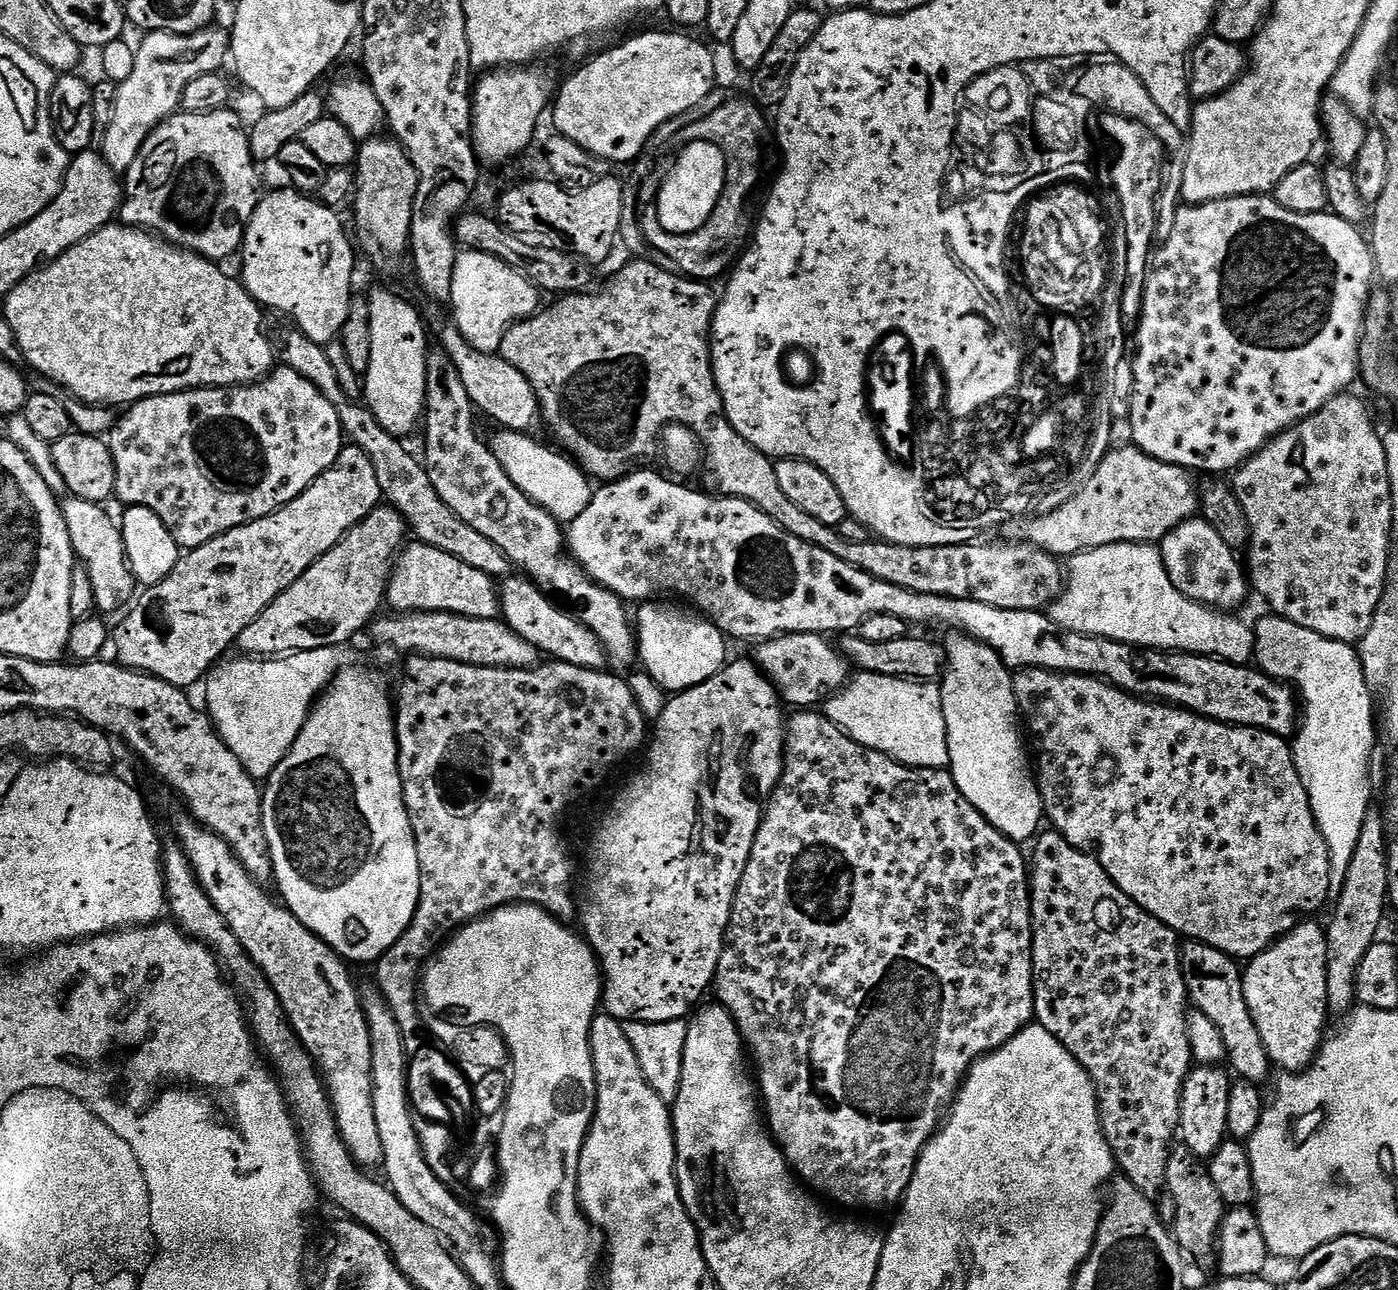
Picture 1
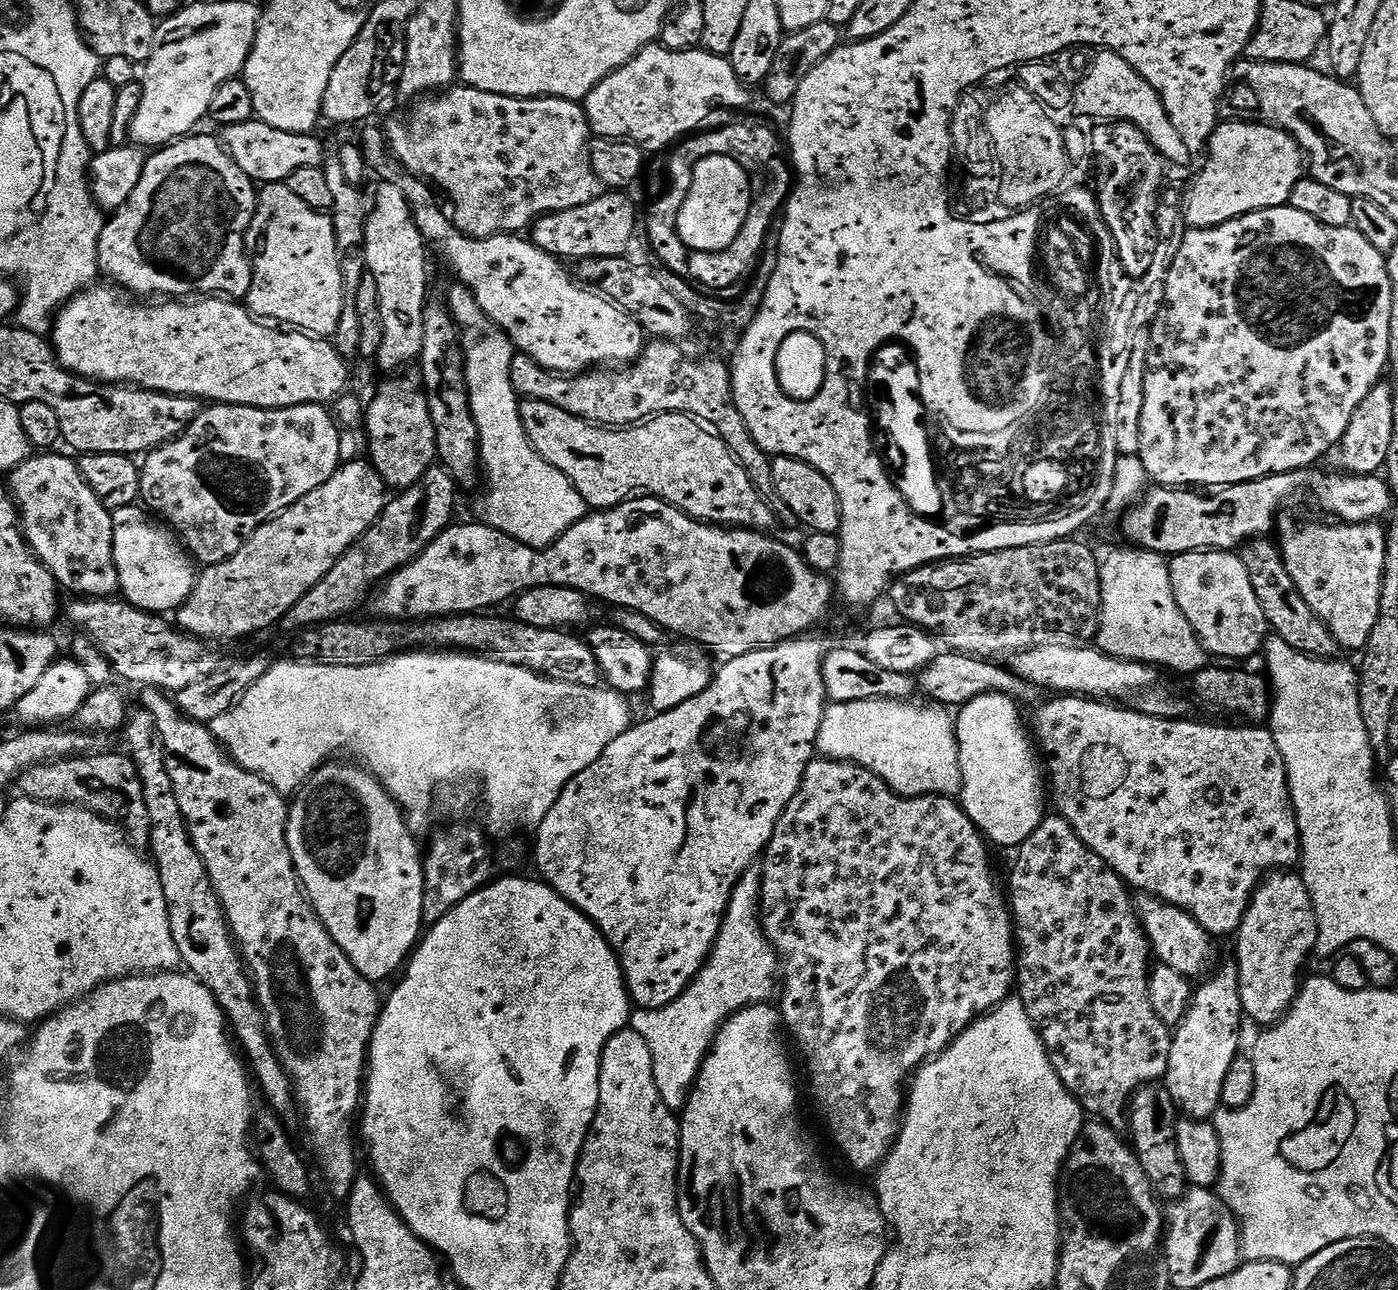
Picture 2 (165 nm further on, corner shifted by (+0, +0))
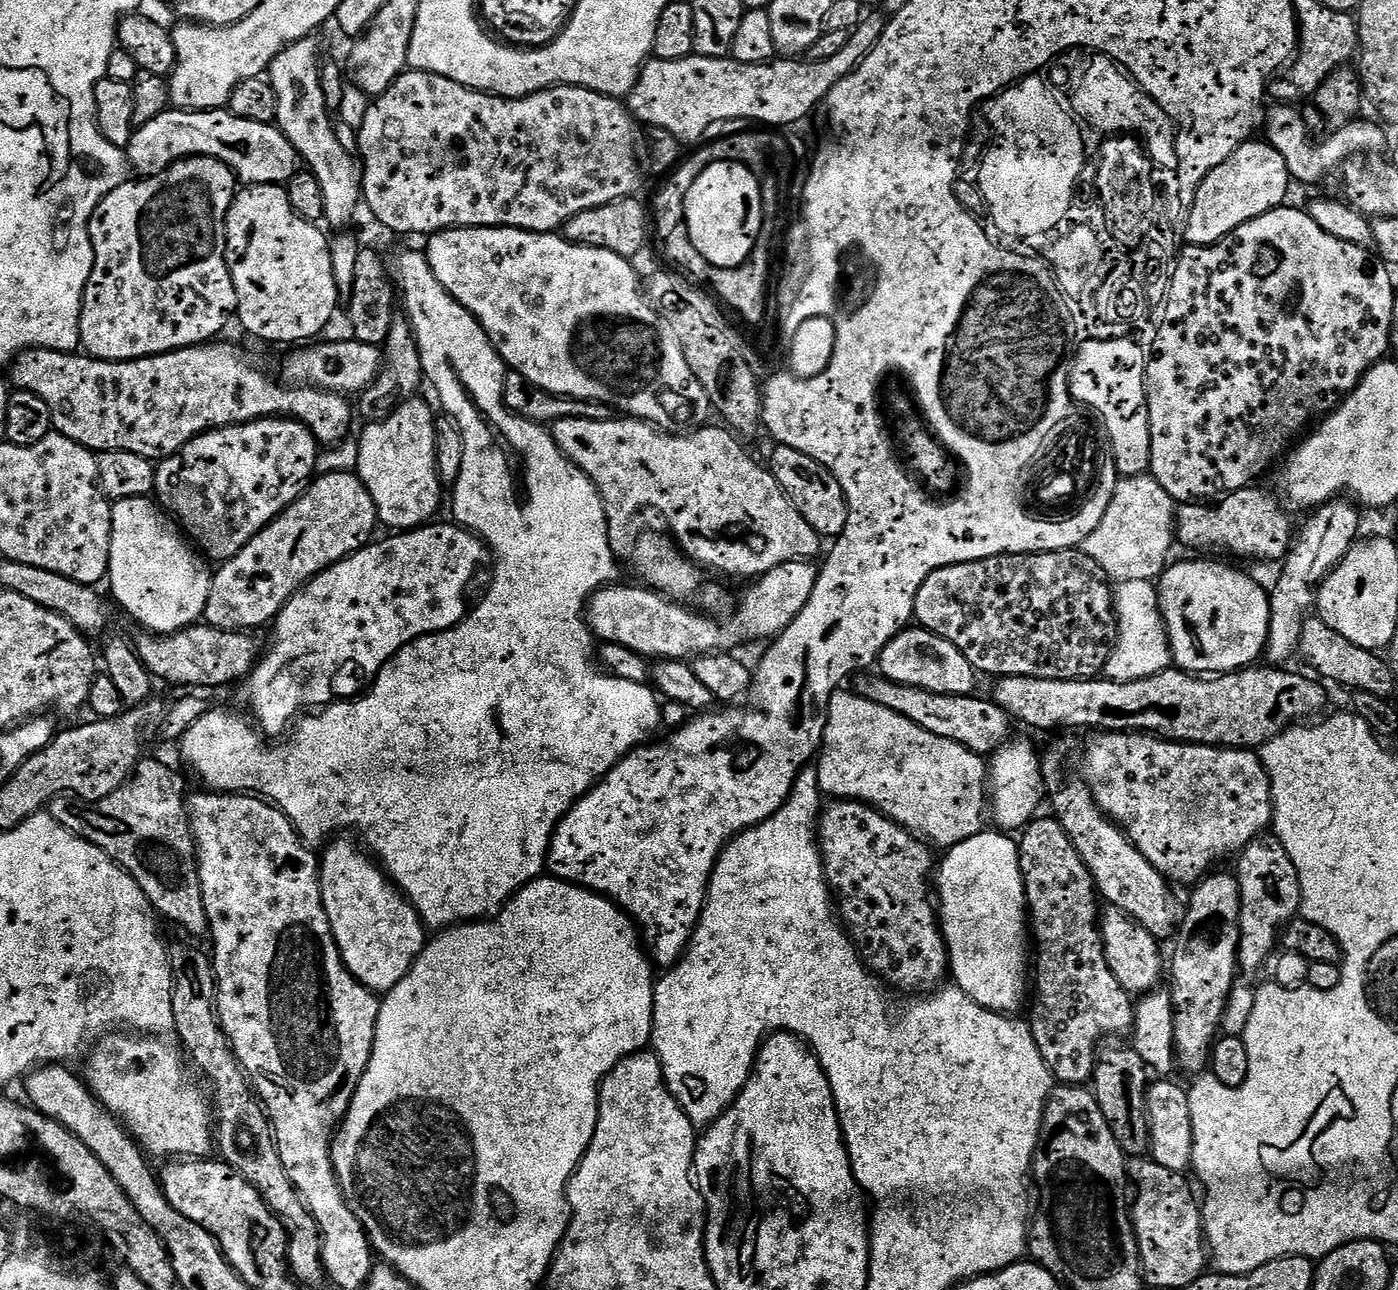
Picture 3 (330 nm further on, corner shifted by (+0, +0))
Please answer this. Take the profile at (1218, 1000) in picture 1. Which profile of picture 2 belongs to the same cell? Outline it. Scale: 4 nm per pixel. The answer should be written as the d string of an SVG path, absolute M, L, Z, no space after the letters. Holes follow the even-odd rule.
M1140 894L1135 897L1136 914L1140 918L1140 927L1148 938L1150 952L1159 963L1178 970L1189 978L1204 978L1213 971L1216 960L1216 948L1213 937L1209 936L1197 920L1173 904L1165 904L1156 896ZM1157 956L1157 957L1156 957ZM1213 963L1213 964L1212 964Z

